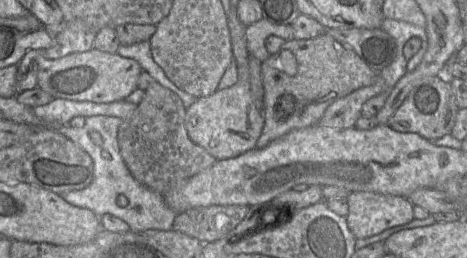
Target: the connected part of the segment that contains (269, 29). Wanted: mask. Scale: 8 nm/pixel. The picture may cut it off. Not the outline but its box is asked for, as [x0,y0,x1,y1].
[246,18,293,62]

